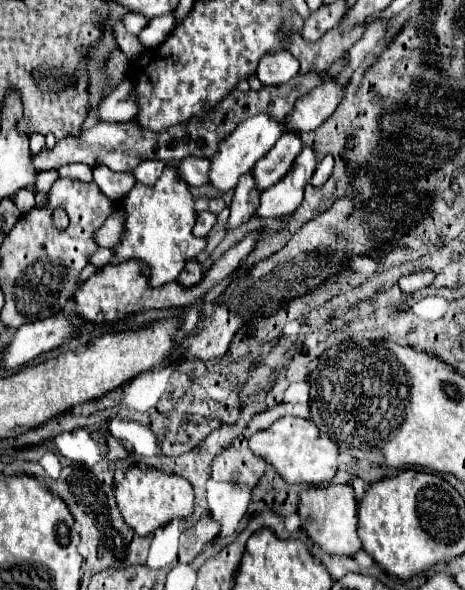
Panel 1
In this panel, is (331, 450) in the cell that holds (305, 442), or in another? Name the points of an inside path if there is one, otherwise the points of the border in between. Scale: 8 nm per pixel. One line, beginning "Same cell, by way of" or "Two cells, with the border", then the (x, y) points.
Same cell, by way of (318, 444)

